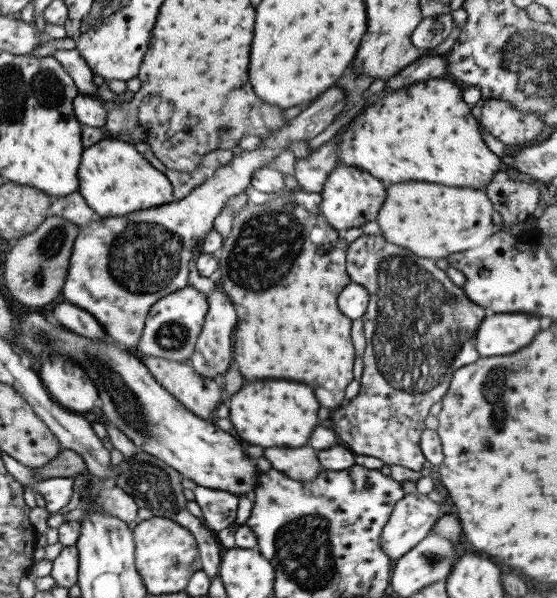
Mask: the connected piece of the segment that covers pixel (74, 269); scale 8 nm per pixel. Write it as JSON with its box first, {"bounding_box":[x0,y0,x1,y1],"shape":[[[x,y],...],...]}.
{"bounding_box":[61,87,346,350],"shape":[[[330,87],[308,103],[300,114],[288,121],[282,128],[263,135],[261,148],[233,155],[228,163],[216,169],[212,177],[192,189],[190,194],[181,200],[162,204],[154,209],[146,209],[146,211],[134,211],[124,217],[94,221],[88,227],[79,229],[72,244],[64,285],[61,287],[64,301],[80,307],[92,317],[96,315],[96,321],[104,327],[104,332],[108,337],[127,346],[129,350],[134,349],[143,331],[145,315],[150,306],[166,294],[187,286],[188,261],[195,258],[199,252],[201,241],[213,229],[212,221],[224,207],[225,201],[230,196],[240,195],[250,185],[250,178],[254,171],[259,167],[268,167],[280,152],[288,149],[290,144],[296,140],[307,141],[324,131],[333,123],[344,105],[346,105],[344,91],[338,87]]]}

